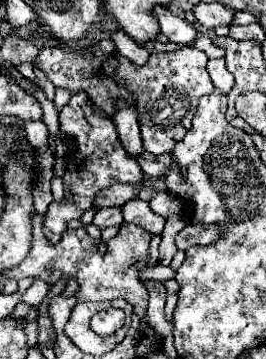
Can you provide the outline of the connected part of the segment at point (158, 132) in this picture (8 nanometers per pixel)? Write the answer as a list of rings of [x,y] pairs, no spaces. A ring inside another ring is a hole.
[[[181,47],[171,53],[151,53],[147,65],[143,67],[133,65],[121,55],[113,57],[121,61],[121,77],[125,77],[125,85],[137,93],[137,121],[145,149],[151,155],[169,153],[189,131],[199,99],[215,91],[205,69],[207,55],[195,47]]]

